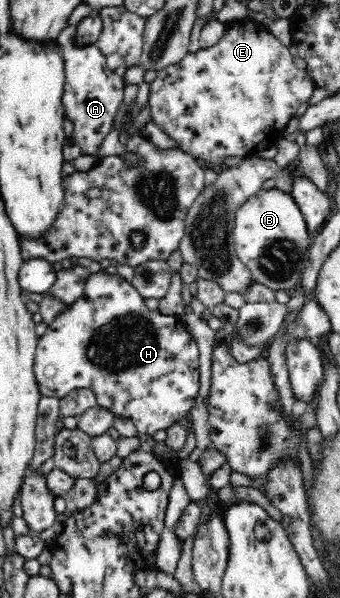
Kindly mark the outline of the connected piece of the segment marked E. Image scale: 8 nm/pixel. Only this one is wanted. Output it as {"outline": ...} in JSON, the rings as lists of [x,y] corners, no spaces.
{"outline":[[[249,17],[228,21],[225,25],[227,27],[226,33],[214,47],[208,47],[208,49],[200,48],[196,53],[186,54],[184,59],[181,59],[178,64],[172,64],[164,69],[158,70],[153,82],[150,83],[148,102],[151,110],[151,121],[162,126],[172,138],[180,141],[178,148],[191,152],[196,159],[201,161],[205,168],[213,168],[214,170],[222,168],[224,166],[222,161],[228,157],[247,157],[265,152],[271,154],[275,150],[277,142],[284,137],[283,130],[284,127],[290,123],[290,119],[292,119],[291,115],[294,115],[294,113],[298,111],[300,105],[309,102],[311,99],[310,96],[315,89],[308,74],[304,72],[304,70],[299,69],[294,63],[294,57],[292,57],[288,48],[286,48],[275,35],[272,35],[268,29],[265,29]]]}

